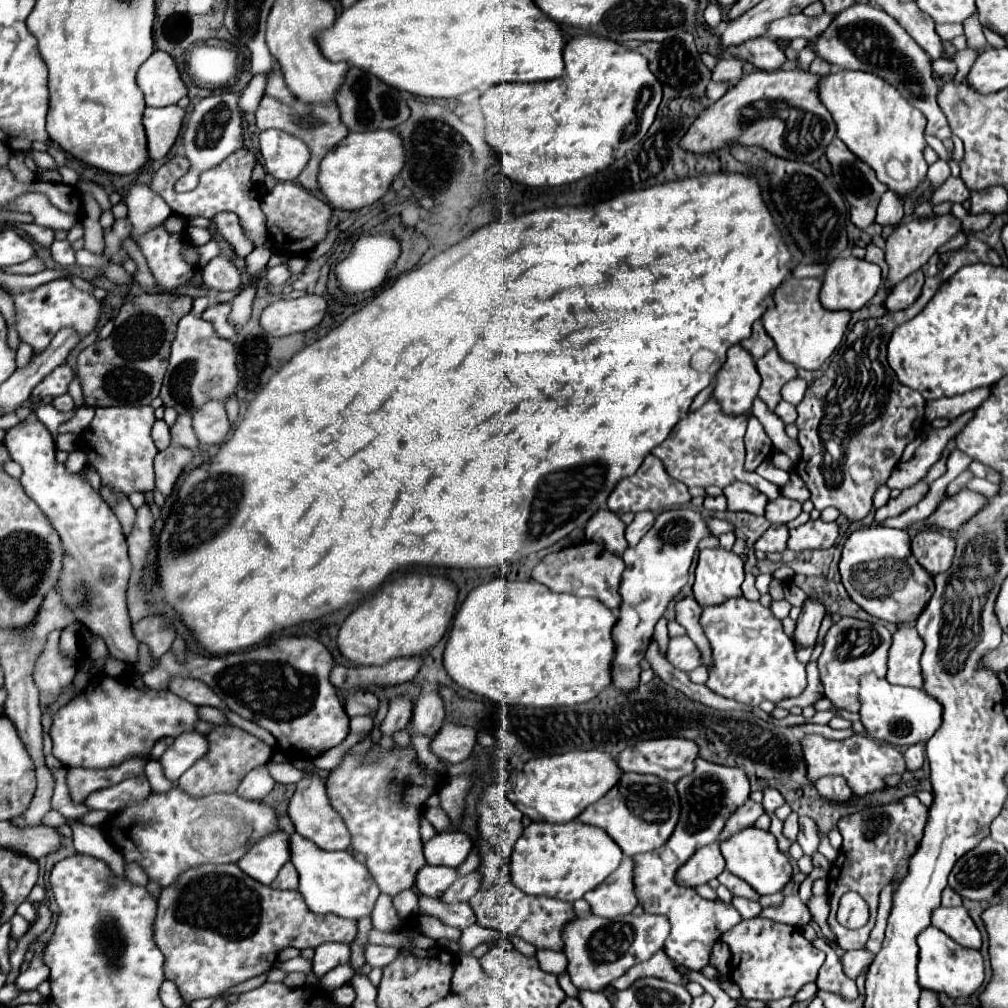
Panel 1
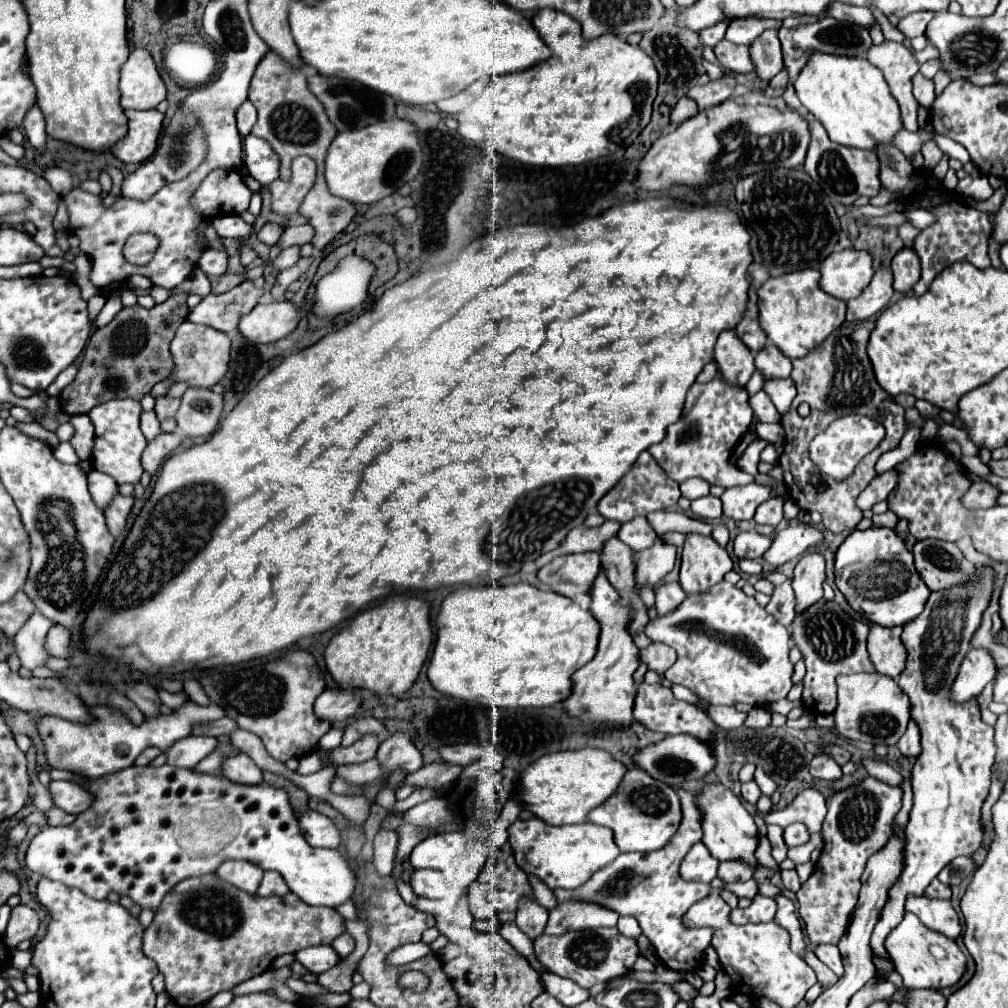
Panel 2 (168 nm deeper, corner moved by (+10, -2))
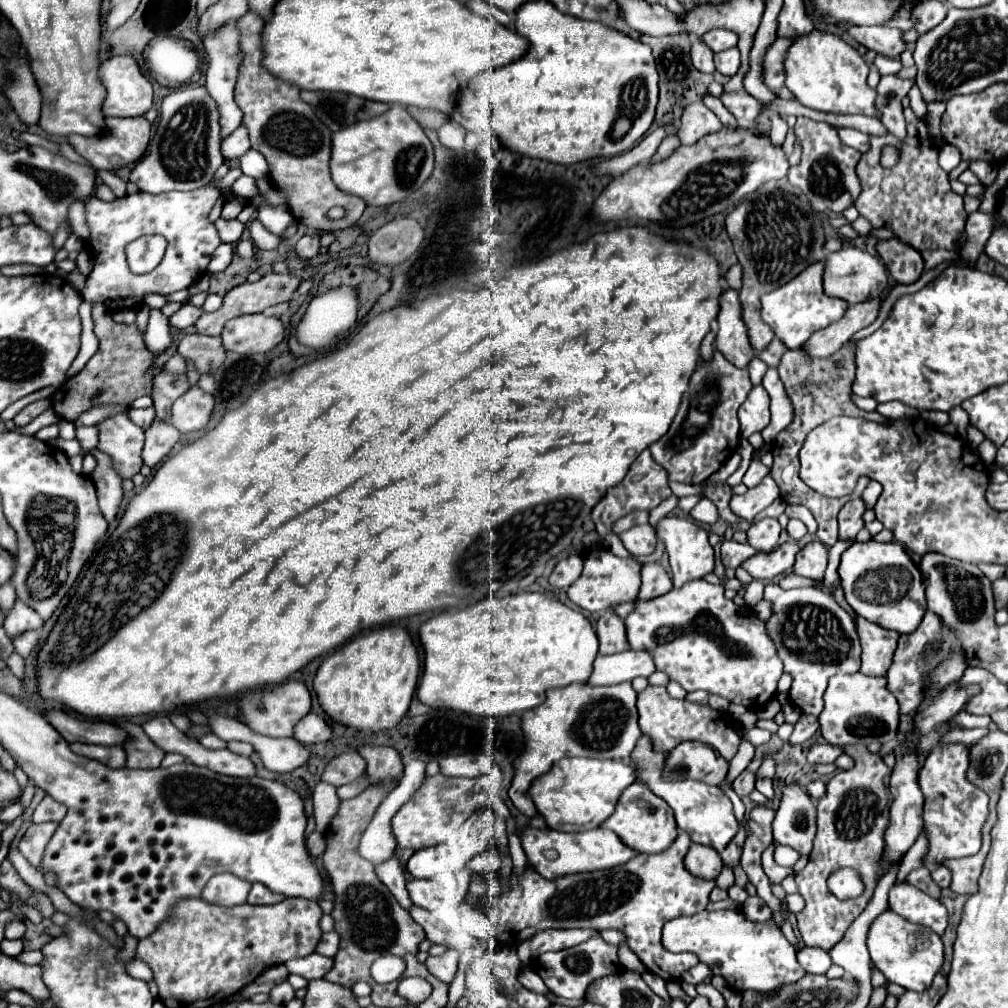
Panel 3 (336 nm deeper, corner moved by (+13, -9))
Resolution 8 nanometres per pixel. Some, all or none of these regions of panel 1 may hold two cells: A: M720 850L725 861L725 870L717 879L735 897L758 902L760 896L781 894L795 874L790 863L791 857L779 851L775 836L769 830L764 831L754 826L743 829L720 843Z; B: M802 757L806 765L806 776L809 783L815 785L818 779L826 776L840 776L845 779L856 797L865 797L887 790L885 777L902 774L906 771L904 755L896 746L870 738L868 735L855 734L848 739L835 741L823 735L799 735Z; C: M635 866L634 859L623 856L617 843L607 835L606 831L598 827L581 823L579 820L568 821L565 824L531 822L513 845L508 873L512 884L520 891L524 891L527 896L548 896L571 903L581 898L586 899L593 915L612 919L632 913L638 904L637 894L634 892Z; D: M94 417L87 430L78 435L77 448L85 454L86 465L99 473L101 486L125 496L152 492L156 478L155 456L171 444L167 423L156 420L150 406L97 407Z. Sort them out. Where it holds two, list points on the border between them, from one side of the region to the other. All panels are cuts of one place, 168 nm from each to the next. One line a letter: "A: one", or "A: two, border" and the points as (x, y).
A: two, border (725, 870), (741, 878), (759, 896)
B: one
C: two, border (624, 856), (618, 867), (603, 882), (581, 897)
D: two, border (156, 420), (152, 425), (150, 436), (158, 450)

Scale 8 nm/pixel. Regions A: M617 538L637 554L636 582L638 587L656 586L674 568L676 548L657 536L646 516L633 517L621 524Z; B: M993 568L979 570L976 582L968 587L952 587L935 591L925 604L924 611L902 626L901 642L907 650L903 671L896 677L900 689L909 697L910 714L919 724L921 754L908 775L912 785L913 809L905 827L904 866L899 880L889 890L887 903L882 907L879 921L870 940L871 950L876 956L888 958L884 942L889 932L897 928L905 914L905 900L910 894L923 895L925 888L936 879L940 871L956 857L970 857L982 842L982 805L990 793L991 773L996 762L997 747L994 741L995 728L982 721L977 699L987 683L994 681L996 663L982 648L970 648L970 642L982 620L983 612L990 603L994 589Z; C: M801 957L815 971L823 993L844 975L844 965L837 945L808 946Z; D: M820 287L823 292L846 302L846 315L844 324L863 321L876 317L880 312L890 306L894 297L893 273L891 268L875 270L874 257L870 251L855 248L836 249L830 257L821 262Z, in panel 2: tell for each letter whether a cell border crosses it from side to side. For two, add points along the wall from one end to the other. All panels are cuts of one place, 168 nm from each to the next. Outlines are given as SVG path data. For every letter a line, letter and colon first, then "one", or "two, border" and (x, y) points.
A: two, border (658, 536), (648, 548), (642, 549), (637, 553)
B: two, border (970, 648), (950, 684), (949, 697), (955, 702), (975, 699)
C: two, border (812, 947), (813, 953), (839, 978)
D: two, border (876, 270), (862, 291), (857, 296), (845, 301)

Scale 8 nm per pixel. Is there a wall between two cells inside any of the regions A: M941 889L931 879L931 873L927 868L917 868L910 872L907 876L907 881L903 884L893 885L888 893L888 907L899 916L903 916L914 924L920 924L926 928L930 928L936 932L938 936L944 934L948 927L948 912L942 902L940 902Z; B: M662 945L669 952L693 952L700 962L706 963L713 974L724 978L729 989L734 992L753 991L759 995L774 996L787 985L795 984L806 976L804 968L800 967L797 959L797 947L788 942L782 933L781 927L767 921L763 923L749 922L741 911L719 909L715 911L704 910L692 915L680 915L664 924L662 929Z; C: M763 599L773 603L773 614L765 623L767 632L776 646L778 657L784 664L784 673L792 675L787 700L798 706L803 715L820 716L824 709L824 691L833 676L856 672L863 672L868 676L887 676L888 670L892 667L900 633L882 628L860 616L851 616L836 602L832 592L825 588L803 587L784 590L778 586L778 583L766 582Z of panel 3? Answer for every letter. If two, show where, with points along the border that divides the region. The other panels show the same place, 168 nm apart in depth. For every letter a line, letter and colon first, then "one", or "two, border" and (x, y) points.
A: two, border (905, 882), (922, 891), (938, 899)
B: one
C: two, border (855, 617), (855, 626), (860, 642), (859, 671)

